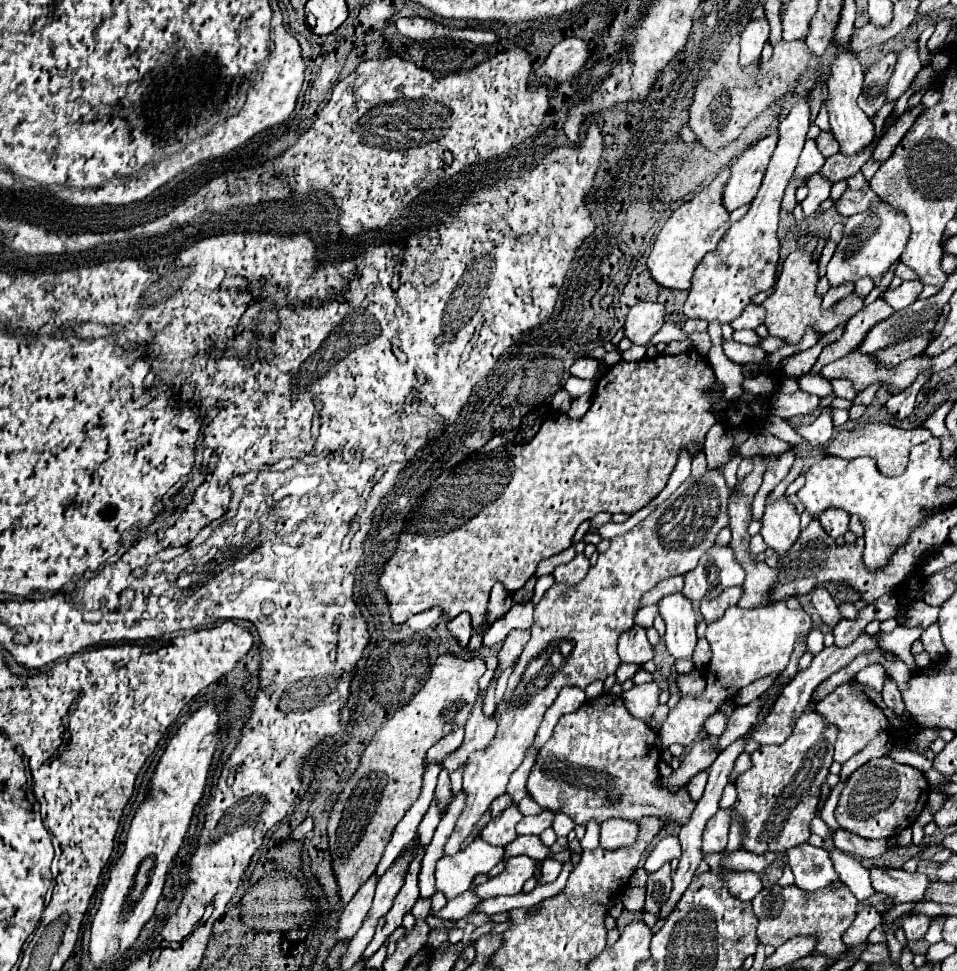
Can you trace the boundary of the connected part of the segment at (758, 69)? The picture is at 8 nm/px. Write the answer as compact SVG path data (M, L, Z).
M733 38L723 48L723 54L715 62L715 66L709 70L707 78L701 80L701 84L695 90L695 100L689 108L691 120L689 128L697 136L697 140L707 148L707 150L721 150L729 146L733 140L739 138L743 128L755 120L765 108L771 104L779 102L789 94L793 84L801 78L801 74L809 68L811 60L827 62L831 64L837 56L838 47L831 43L823 56L815 56L805 40L793 40L793 42L779 42L773 48L773 58L765 64L751 64L749 68L739 68L739 38Z

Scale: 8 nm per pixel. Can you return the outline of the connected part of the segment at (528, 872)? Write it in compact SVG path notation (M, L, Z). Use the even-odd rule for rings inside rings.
M515 856L509 858L505 864L505 870L487 880L481 886L475 886L475 894L479 898L491 898L491 896L499 896L499 894L519 894L523 884L535 876L535 870L541 866L539 860L533 860L529 856Z

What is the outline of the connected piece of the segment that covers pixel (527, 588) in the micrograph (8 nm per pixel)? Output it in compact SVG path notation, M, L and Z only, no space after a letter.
M531 576L531 578L525 582L525 586L513 594L513 600L515 600L515 602L521 602L521 600L531 600L535 584L537 584L537 578L535 578L535 576Z

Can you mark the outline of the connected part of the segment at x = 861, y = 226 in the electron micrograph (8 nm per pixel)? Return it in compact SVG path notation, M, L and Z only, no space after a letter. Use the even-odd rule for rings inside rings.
M889 204L871 206L861 214L849 216L843 238L837 242L837 250L827 266L827 278L831 288L857 282L863 276L871 276L873 280L881 278L899 260L907 240L909 240L909 232L907 232L907 224L903 224L903 216L899 216L897 208Z

